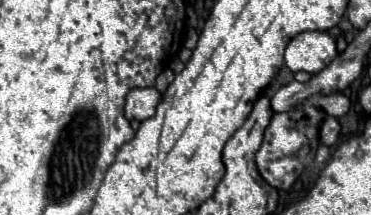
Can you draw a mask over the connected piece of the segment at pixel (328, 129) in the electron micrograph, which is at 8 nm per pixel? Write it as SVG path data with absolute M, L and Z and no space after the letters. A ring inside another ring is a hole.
M326 117L322 121L322 127L320 127L320 141L324 145L331 147L339 140L340 132L341 126L338 125L338 121L334 117Z

